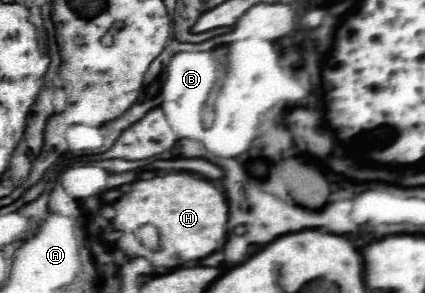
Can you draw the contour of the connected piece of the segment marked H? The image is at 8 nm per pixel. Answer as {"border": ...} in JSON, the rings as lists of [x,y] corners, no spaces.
{"border":[[[172,173],[164,177],[152,177],[132,183],[132,191],[122,193],[122,197],[112,205],[116,217],[112,219],[116,229],[126,225],[154,225],[162,237],[162,251],[150,251],[138,243],[134,233],[124,233],[116,241],[116,247],[130,257],[144,257],[156,267],[176,269],[182,265],[192,265],[206,255],[222,249],[226,243],[226,223],[228,223],[228,203],[222,189],[194,173]]]}

